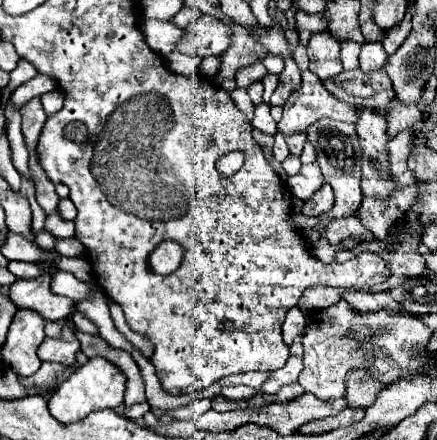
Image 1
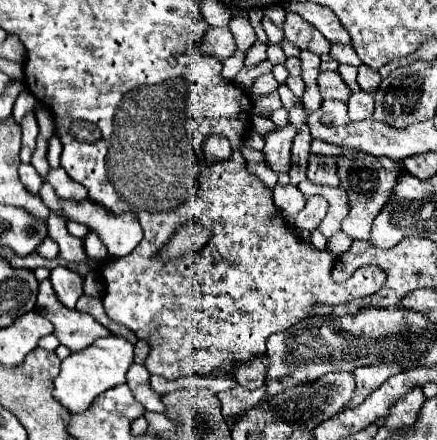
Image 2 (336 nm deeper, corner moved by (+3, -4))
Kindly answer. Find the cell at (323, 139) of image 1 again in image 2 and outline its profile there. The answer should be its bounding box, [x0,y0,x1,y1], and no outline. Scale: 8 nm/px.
[337,150,403,240]

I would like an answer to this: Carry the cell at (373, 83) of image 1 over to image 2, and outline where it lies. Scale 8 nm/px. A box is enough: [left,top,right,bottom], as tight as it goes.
[347,92,373,120]

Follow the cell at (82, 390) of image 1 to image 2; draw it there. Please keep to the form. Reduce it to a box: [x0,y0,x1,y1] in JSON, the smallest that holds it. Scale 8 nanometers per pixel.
[53,336,133,414]

